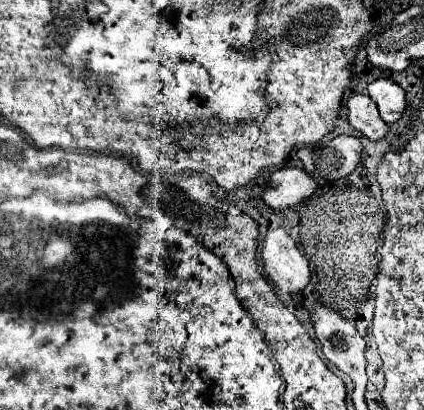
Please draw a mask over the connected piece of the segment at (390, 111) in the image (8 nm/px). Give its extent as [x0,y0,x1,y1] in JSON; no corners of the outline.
[368,78,406,124]

